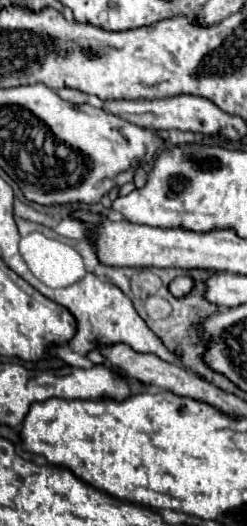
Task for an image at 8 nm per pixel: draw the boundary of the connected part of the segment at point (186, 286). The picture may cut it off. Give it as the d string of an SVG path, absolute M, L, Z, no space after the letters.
M190 275L176 277L176 279L170 281L168 289L170 289L170 293L172 293L176 299L182 299L182 297L186 297L188 293L192 293L192 289L194 289L194 279L192 279Z

